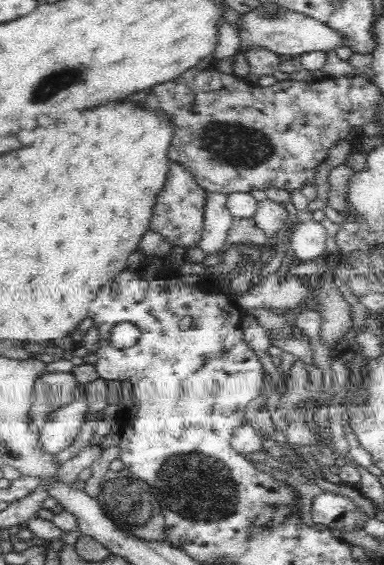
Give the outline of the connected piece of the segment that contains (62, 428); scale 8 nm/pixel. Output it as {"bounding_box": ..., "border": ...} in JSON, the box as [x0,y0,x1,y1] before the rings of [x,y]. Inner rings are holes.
{"bounding_box":[40,383,87,454],"border":[[[77,383],[73,401],[50,413],[48,422],[40,430],[40,444],[50,454],[65,451],[72,446],[87,419],[87,386]]]}

